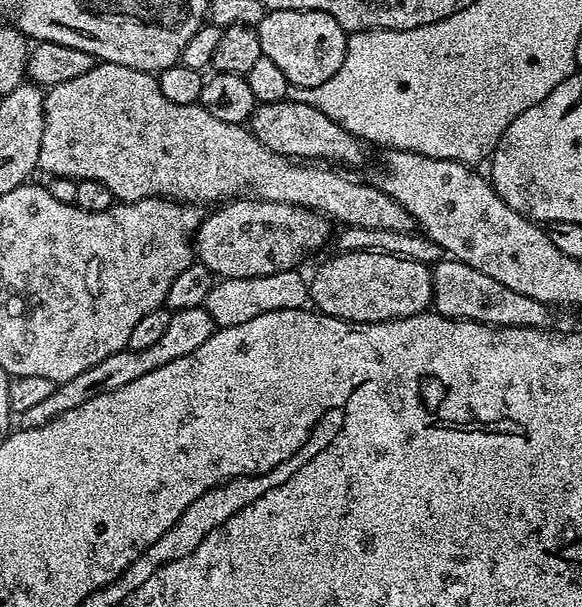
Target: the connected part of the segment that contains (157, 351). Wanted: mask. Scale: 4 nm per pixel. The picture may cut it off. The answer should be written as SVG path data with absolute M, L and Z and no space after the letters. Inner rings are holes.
M204 306L172 311L170 324L165 334L158 340L158 344L141 350L127 348L119 350L114 352L114 356L106 356L106 360L98 360L94 368L86 368L86 372L74 376L74 380L57 384L54 392L50 392L50 396L46 396L39 404L19 414L19 429L29 430L40 428L42 424L50 424L50 420L62 416L62 412L70 412L70 408L78 408L78 404L86 404L86 400L94 396L114 392L114 388L123 388L125 384L130 384L130 380L138 380L138 376L146 376L146 372L154 372L154 368L162 368L162 364L170 364L170 360L178 360L178 356L187 356L188 353L194 352L194 348L206 344L206 340L210 340L210 336L217 328L216 322Z

